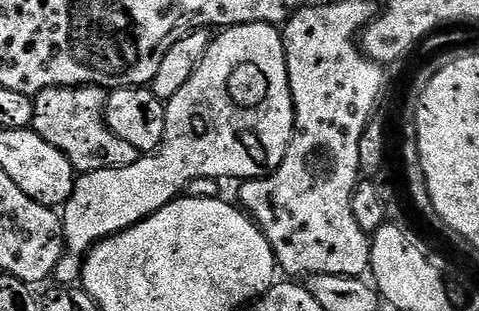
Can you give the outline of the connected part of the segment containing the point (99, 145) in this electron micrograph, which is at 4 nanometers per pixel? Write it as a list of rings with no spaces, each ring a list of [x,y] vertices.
[[[51,87],[34,98],[31,130],[36,131],[42,141],[50,141],[54,149],[61,151],[78,173],[126,169],[126,165],[134,165],[142,153],[109,129],[104,120],[107,103],[108,91],[103,87]]]

